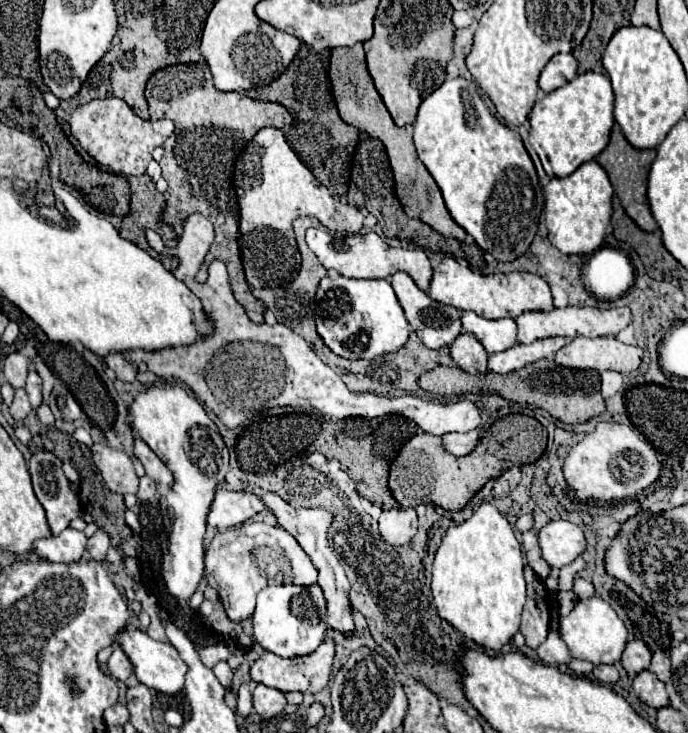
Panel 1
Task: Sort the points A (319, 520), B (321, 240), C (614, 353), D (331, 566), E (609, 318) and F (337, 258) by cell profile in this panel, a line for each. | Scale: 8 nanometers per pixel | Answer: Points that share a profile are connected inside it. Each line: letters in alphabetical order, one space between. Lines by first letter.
A D
B F
C
E

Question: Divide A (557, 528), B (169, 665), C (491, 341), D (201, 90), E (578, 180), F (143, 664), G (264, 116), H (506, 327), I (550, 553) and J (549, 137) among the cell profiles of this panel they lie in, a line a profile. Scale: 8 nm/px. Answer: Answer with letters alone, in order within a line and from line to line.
A I
B F
C H
D G
E
J

